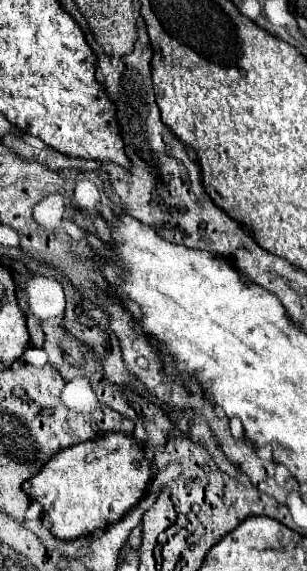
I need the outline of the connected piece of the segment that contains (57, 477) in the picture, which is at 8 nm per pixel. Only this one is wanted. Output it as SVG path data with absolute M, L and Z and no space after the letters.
M106 434L92 442L76 444L66 450L60 450L52 460L46 462L46 466L28 482L24 482L24 492L32 496L32 500L38 500L44 508L44 514L50 518L52 526L50 532L56 538L72 540L82 538L82 534L96 534L98 530L106 530L106 526L112 526L114 522L122 520L126 512L130 512L146 494L146 486L150 482L150 468L148 460L144 460L142 446L130 436L124 434Z

